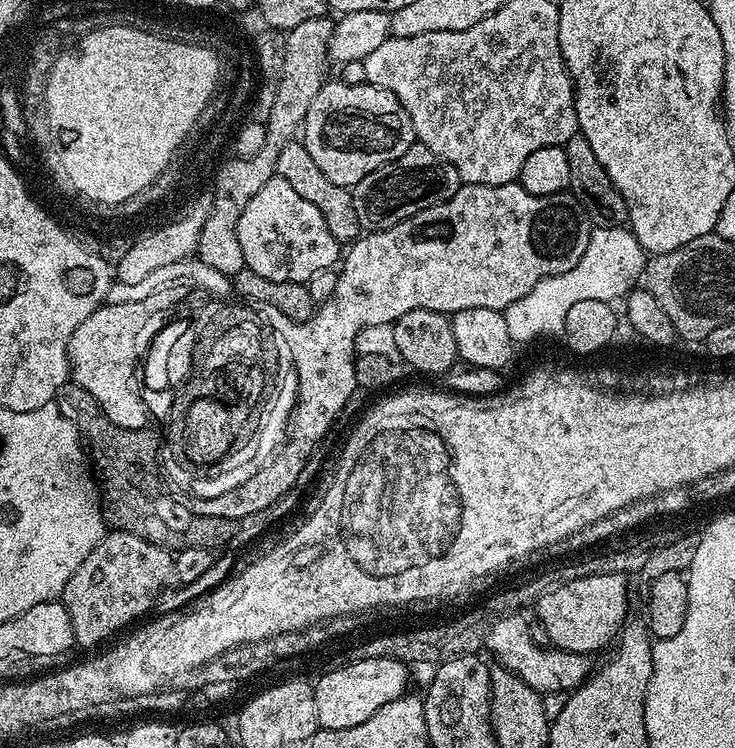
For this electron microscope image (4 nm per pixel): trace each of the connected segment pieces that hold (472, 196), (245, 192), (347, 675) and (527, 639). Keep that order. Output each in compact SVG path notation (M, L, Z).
M519 182L498 186L461 183L454 198L430 206L414 214L409 220L398 222L386 230L368 232L361 235L360 239L353 240L343 253L332 297L324 305L321 303L308 321L292 321L286 314L278 311L273 311L270 316L276 329L284 335L296 367L297 401L286 432L286 443L271 459L261 463L255 474L246 478L246 482L242 482L234 490L218 494L218 498L195 499L195 513L200 516L230 518L237 522L243 521L243 516L256 518L262 510L278 502L282 494L300 484L300 475L309 467L308 459L311 458L316 443L331 430L332 423L347 406L352 391L357 391L356 339L363 328L379 330L391 326L398 318L402 318L402 314L410 314L410 310L434 310L451 314L485 308L504 312L511 303L517 303L524 295L529 294L540 279L574 270L574 266L581 262L586 252L593 229L593 222L584 207L568 192L535 196Z
M327 15L310 18L302 22L295 30L287 33L285 65L282 66L281 82L277 90L277 101L270 112L266 123L265 145L261 152L248 159L233 158L214 172L212 189L212 212L206 218L206 226L202 226L198 258L206 262L206 266L214 266L214 270L222 270L222 274L234 277L245 268L242 246L238 242L238 218L242 218L242 210L246 210L246 202L266 186L276 175L278 154L282 146L286 146L301 131L306 110L310 110L310 102L314 102L314 94L326 82L324 71L330 65L328 40L332 36L333 21Z
M368 656L354 661L353 664L330 669L314 684L317 725L330 730L346 730L350 726L358 726L358 722L366 722L366 718L382 710L386 702L394 702L409 691L408 672L410 672L409 665L402 661Z
M504 614L493 619L488 630L486 648L496 655L495 663L499 667L513 672L515 676L522 678L522 682L526 682L526 686L541 694L567 694L580 687L594 671L594 664L588 661L591 659L585 653L567 652L561 648L544 647L534 642L530 634L529 617L524 617L524 614Z

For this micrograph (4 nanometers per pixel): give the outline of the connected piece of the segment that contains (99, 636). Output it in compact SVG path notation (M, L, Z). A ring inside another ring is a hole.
M115 532L91 559L82 562L66 582L62 603L70 614L74 638L79 647L92 648L115 634L119 628L136 620L156 600L164 583L174 576L174 556L167 548L159 548L132 533Z

